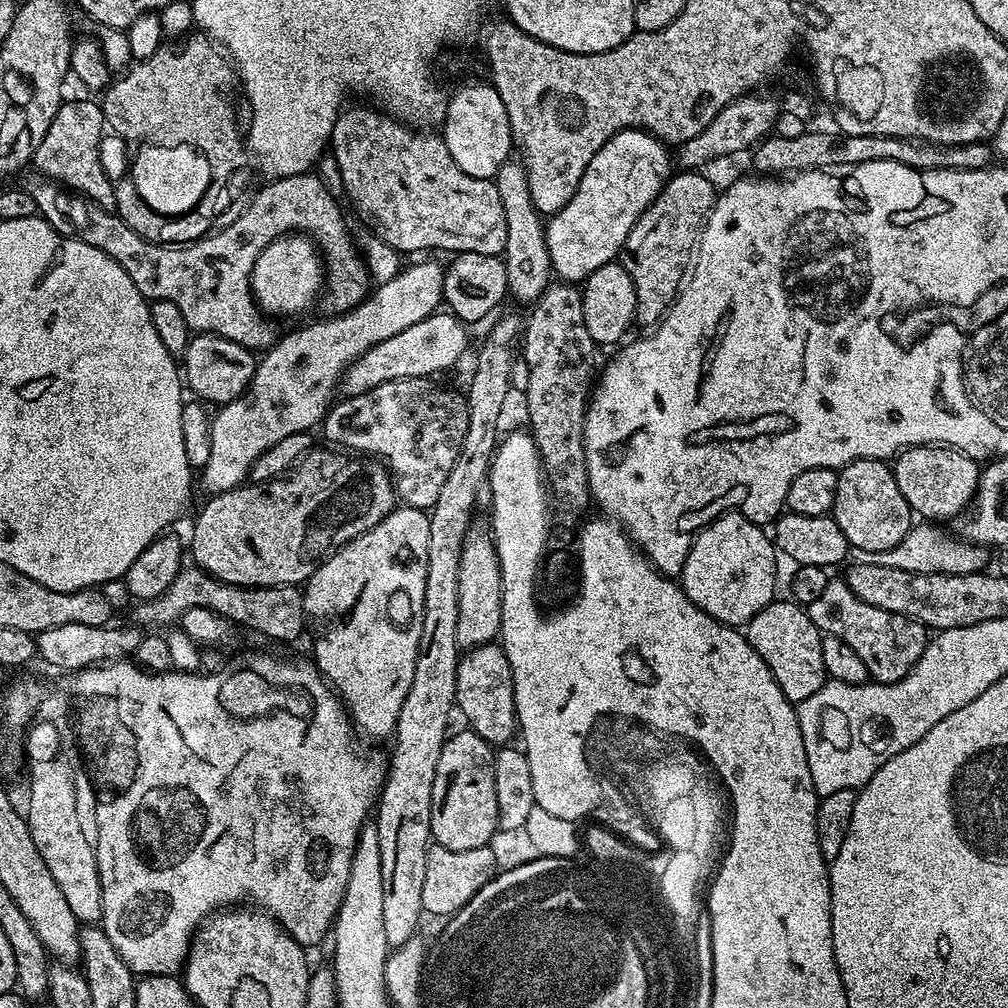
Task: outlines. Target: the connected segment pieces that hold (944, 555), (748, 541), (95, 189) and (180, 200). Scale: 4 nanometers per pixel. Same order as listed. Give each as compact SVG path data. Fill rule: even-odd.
M930 522L915 523L907 532L906 537L896 547L886 551L868 551L860 547L849 549L849 559L856 564L891 566L908 573L944 573L947 576L954 574L968 574L985 571L992 562L991 552L985 545L974 544L972 541L946 536L937 525Z
M733 510L716 517L711 524L695 533L692 541L692 549L688 551L688 557L684 563L684 569L680 571L678 583L683 588L686 598L698 606L710 618L714 618L720 624L733 626L747 626L758 610L765 608L767 604L777 599L776 592L776 560L778 561L778 549L773 537L768 536L761 525L750 522L739 512Z
M65 99L61 103L50 122L50 130L46 130L46 138L42 138L38 146L34 168L39 175L87 196L98 206L112 210L116 206L116 184L102 170L99 158L99 142L106 135L106 125L101 105L92 100Z
M143 143L135 149L131 157L130 170L137 194L150 208L164 216L192 212L212 186L212 174L206 158L196 148L186 145L167 148ZM153 181L154 185L151 184Z

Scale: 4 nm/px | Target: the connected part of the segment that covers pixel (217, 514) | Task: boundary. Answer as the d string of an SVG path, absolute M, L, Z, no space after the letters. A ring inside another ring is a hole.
M313 450L296 465L290 472L284 473L276 480L271 480L265 484L245 483L239 488L232 488L229 492L217 492L204 504L204 509L196 516L196 521L192 524L192 560L191 563L209 572L214 578L218 578L227 584L236 584L240 588L281 588L284 584L293 586L303 585L318 570L318 566L323 560L327 560L337 548L343 544L348 544L354 538L366 534L382 518L386 518L397 507L398 497L392 482L391 475L383 463L372 458L357 458L352 454L345 454L340 450L328 450L332 452L319 452Z

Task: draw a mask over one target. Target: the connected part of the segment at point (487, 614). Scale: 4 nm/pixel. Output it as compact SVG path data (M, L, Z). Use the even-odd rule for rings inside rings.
M469 527L458 566L458 646L461 650L491 644L500 635L502 578L492 533L487 527Z

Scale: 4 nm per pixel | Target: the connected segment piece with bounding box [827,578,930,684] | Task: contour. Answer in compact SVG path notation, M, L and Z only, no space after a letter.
M836 578L836 596L832 596L828 604L836 604L836 628L832 628L827 635L842 638L846 646L851 646L854 654L866 662L868 675L875 683L898 682L916 665L918 658L922 658L930 632L916 620L907 620L902 614L870 606L854 593L848 596L848 592L840 588L840 578Z

